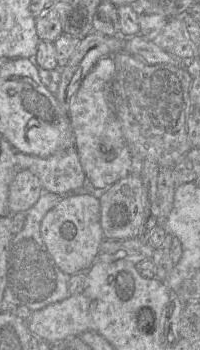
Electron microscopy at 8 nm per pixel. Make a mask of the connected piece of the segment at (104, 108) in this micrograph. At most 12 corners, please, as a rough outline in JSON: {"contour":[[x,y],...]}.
{"contour":[[113,56],[68,107],[87,184],[129,175],[132,151],[110,101]]}

